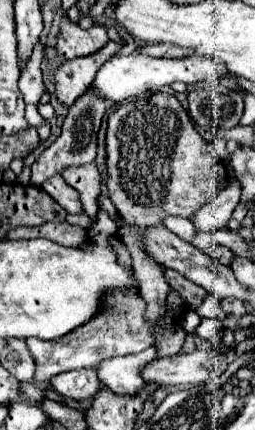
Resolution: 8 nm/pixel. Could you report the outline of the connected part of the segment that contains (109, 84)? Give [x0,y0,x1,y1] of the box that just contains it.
[93,53,227,103]

